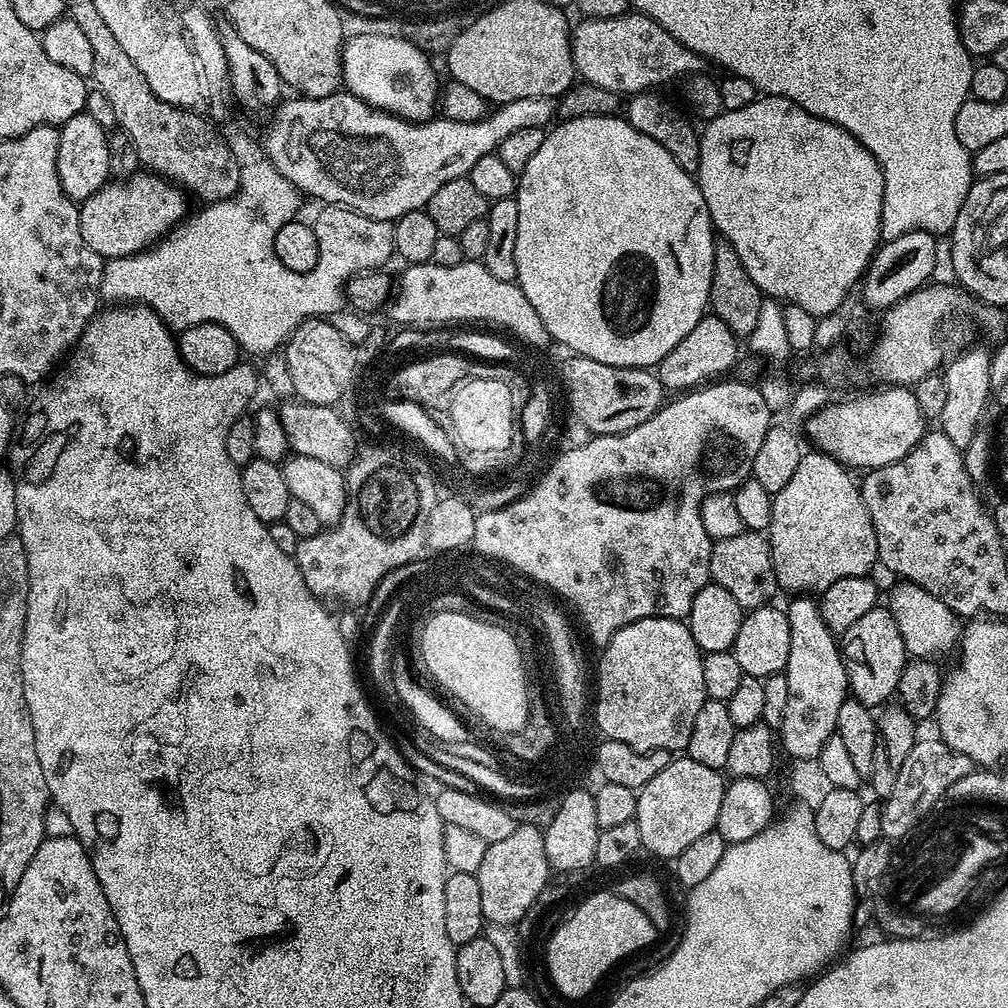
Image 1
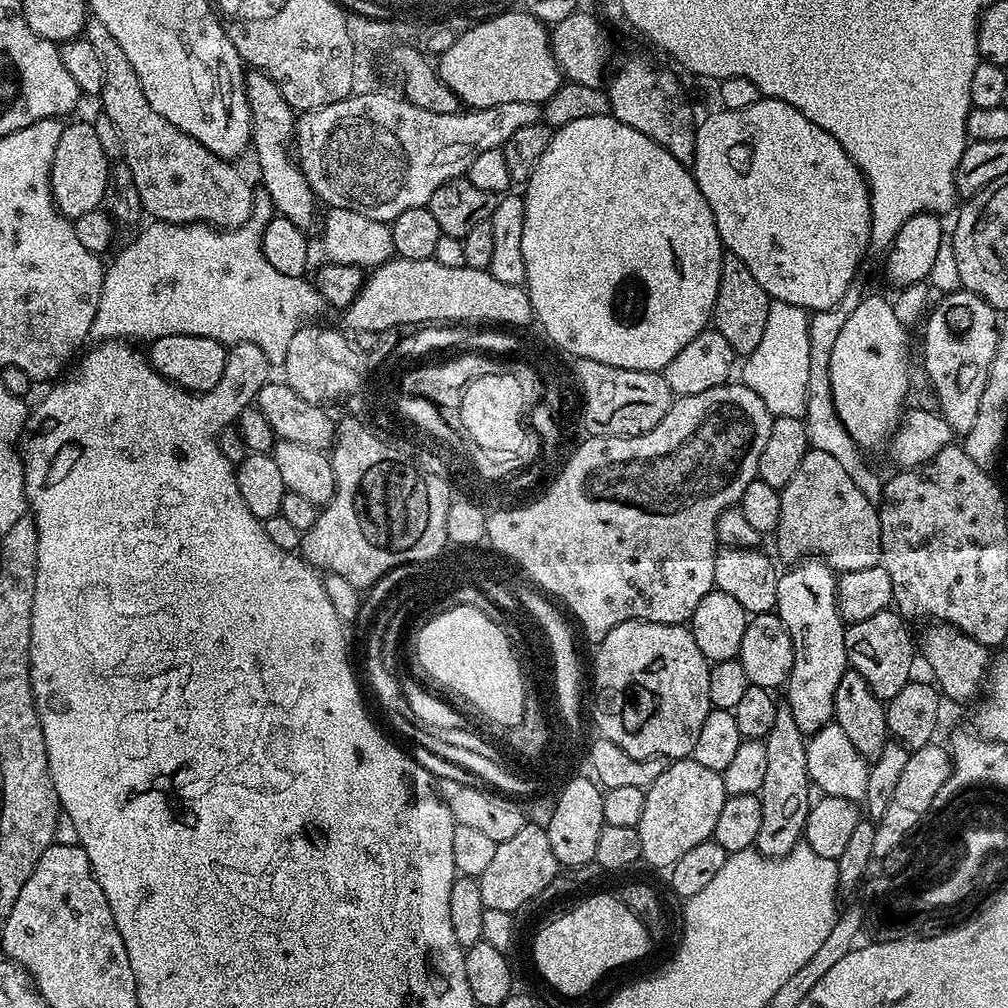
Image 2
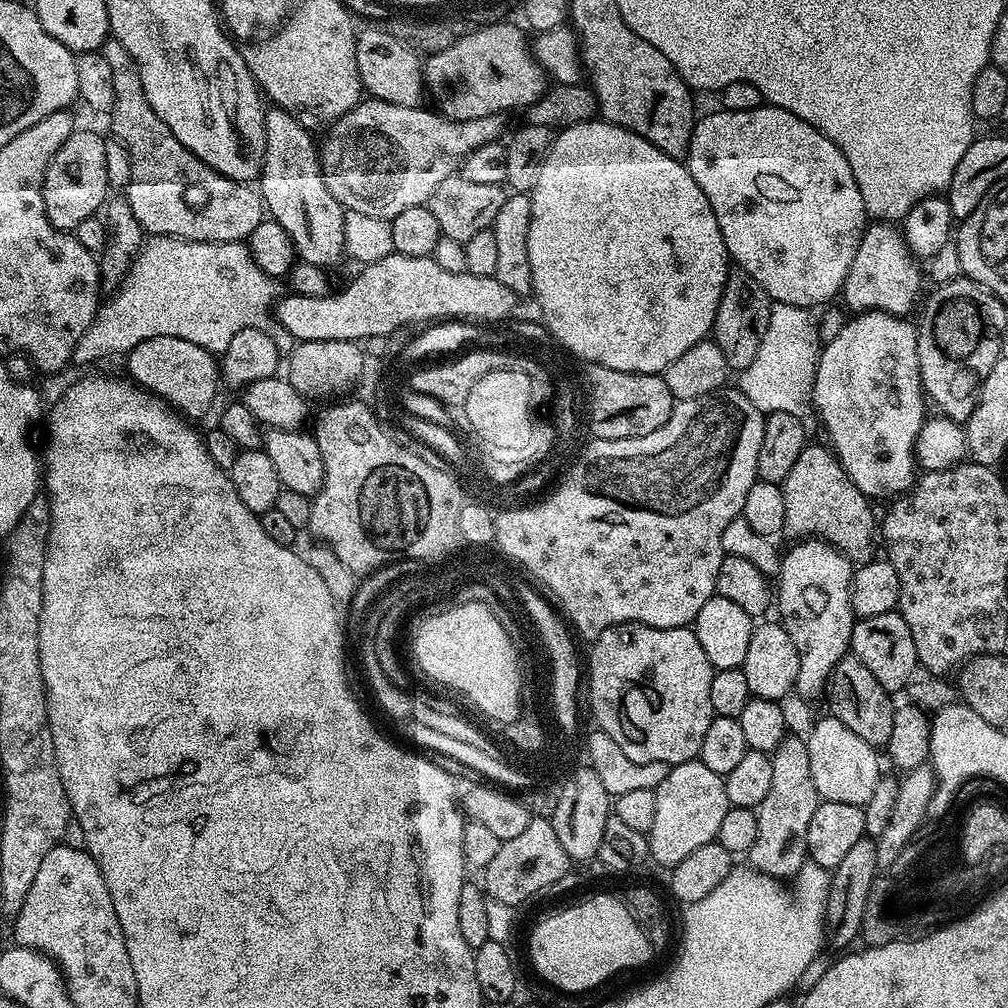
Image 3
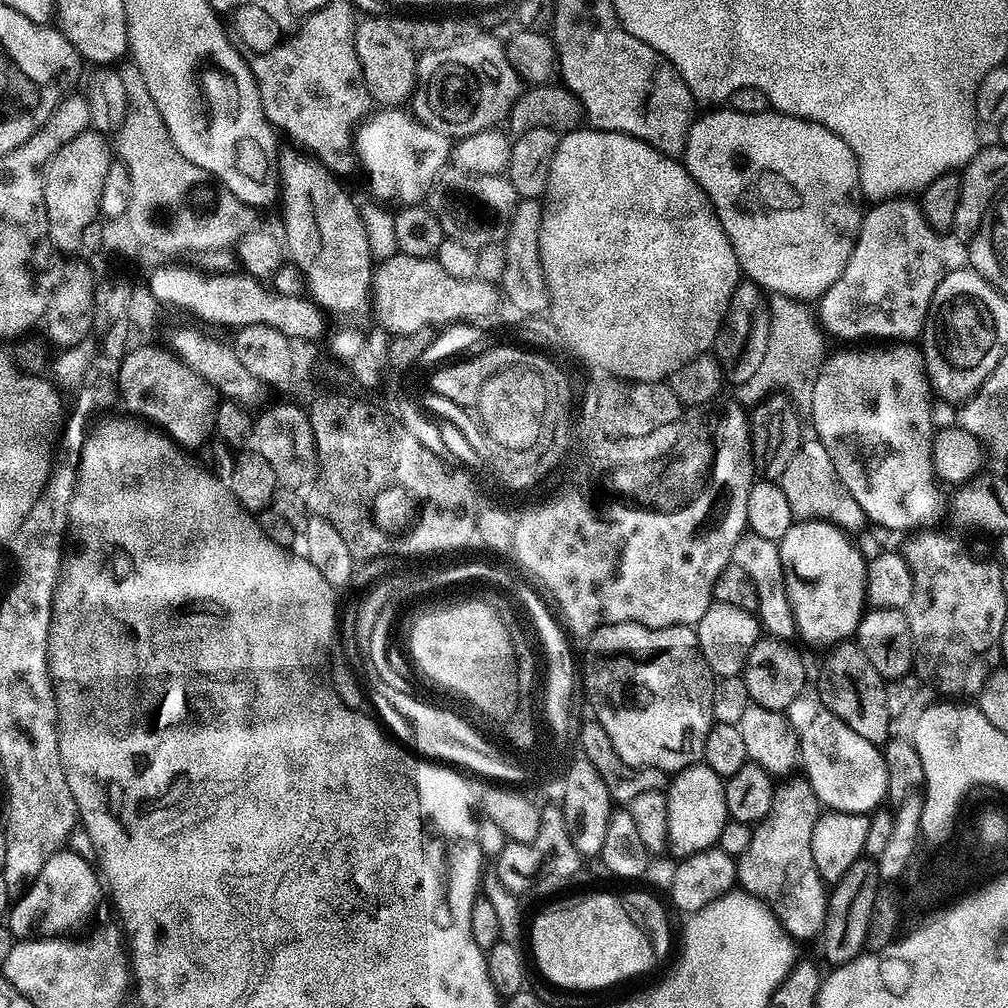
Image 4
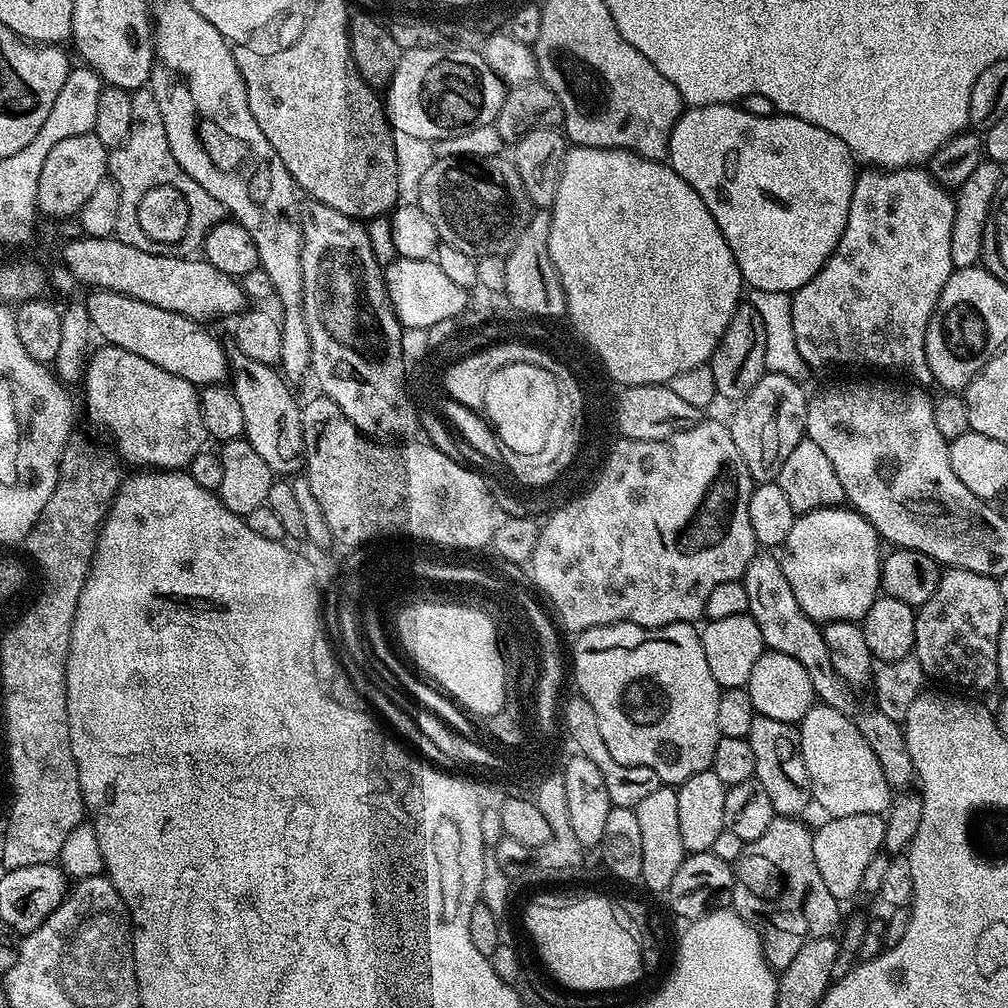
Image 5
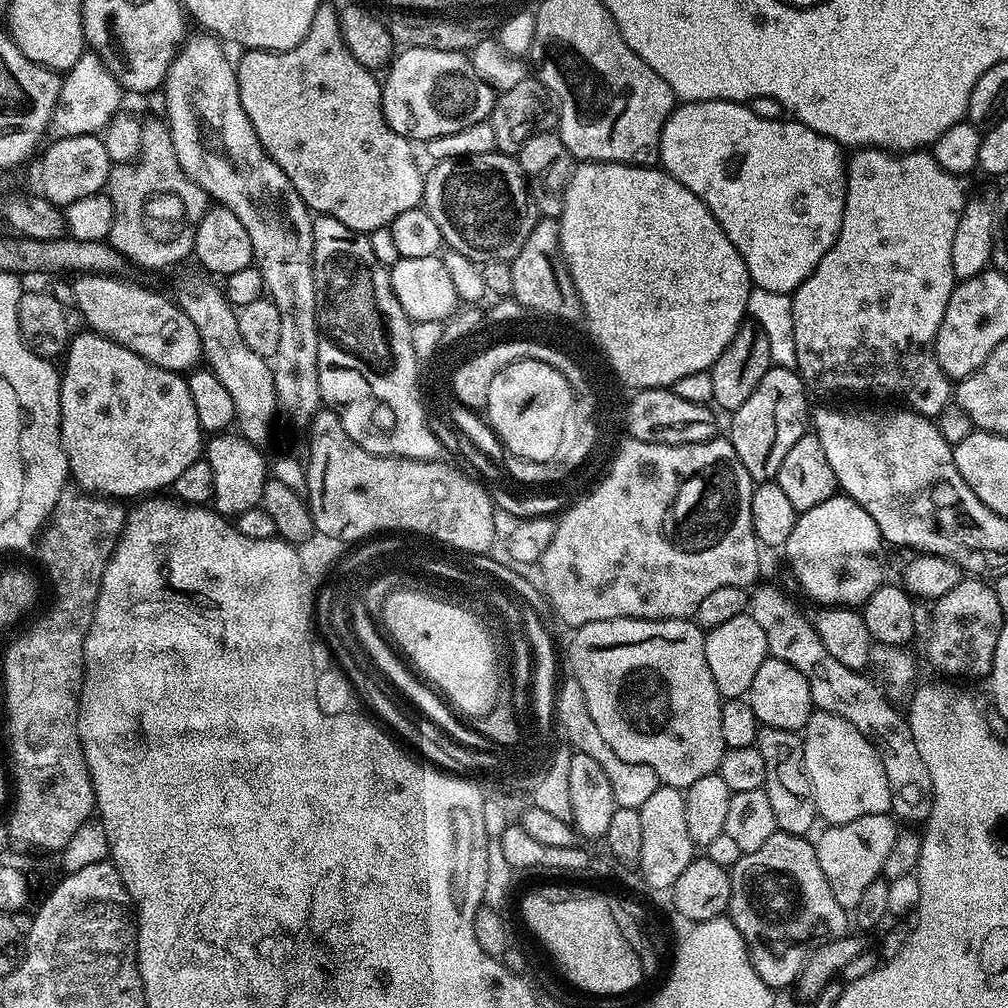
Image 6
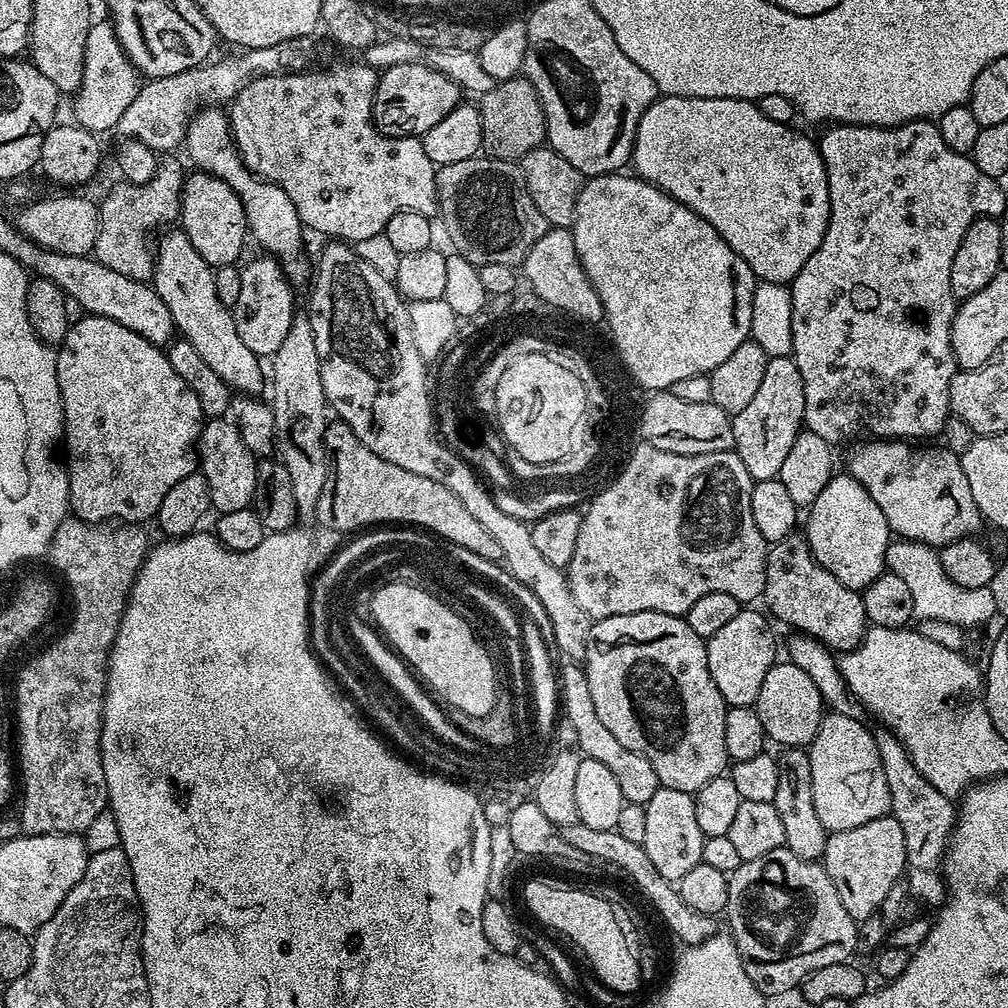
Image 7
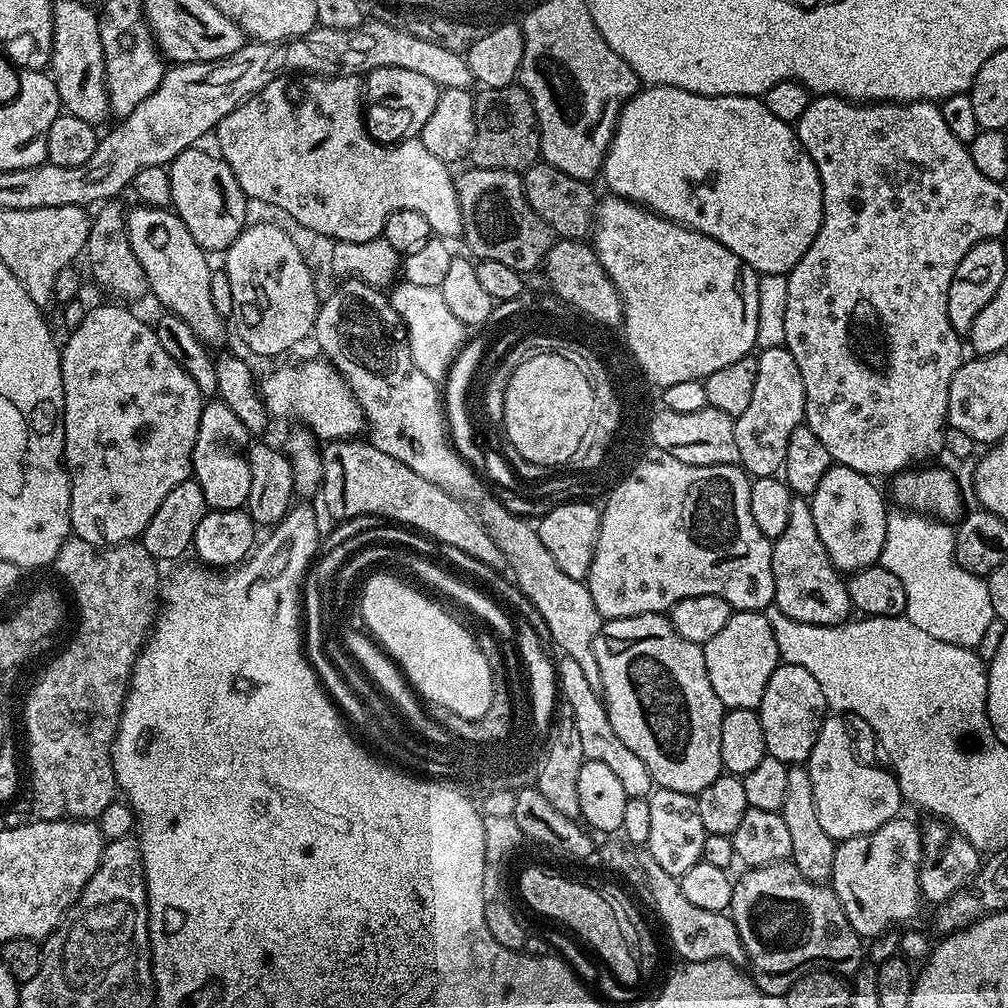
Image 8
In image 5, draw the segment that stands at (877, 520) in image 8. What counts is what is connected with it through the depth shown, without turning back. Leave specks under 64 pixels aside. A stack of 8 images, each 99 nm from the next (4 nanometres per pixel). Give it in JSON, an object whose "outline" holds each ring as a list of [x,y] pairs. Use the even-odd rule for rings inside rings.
{"outline":[[[837,506],[835,508],[819,508],[813,512],[805,512],[797,515],[794,526],[790,526],[790,534],[786,542],[782,545],[782,553],[779,557],[782,566],[782,574],[786,574],[786,582],[790,582],[790,590],[794,590],[794,598],[798,598],[798,606],[810,617],[811,620],[819,622],[821,625],[832,624],[836,620],[863,621],[864,616],[870,610],[870,606],[875,602],[877,596],[881,595],[880,570],[882,567],[882,541],[876,531],[876,527],[869,522],[866,517],[848,506]]]}

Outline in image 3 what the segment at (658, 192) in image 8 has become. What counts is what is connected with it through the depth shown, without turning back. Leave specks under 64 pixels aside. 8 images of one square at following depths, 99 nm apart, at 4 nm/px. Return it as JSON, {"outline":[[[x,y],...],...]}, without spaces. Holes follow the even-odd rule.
{"outline":[[[761,106],[754,110],[734,110],[733,112],[722,111],[709,117],[697,120],[692,127],[692,137],[686,157],[688,173],[698,182],[702,194],[710,202],[710,210],[714,210],[714,218],[718,218],[718,226],[722,230],[722,238],[726,242],[726,250],[731,263],[739,271],[750,274],[762,290],[766,290],[769,298],[778,304],[789,304],[809,310],[815,309],[815,304],[824,304],[832,295],[839,293],[844,286],[844,279],[854,262],[854,254],[860,245],[860,239],[864,237],[866,227],[866,213],[862,194],[858,190],[858,182],[854,182],[854,174],[850,170],[850,162],[842,154],[840,147],[830,138],[826,138],[810,122],[790,114],[790,110]]]}

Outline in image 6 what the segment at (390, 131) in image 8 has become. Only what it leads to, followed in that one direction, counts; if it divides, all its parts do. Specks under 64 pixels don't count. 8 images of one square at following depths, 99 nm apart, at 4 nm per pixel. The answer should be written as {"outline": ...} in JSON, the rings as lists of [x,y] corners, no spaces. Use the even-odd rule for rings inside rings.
{"outline":[[[415,46],[405,47],[401,52],[404,53],[401,56],[399,53],[391,61],[387,69],[388,77],[383,77],[380,89],[380,105],[390,130],[394,130],[399,136],[405,136],[413,142],[419,142],[419,140],[427,142],[491,117],[497,93],[485,80],[478,78],[478,74],[473,70],[469,57],[465,53]]]}

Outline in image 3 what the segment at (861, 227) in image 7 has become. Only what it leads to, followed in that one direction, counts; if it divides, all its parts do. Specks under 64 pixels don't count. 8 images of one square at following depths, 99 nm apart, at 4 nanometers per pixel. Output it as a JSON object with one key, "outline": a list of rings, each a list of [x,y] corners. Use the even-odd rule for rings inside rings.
{"outline":[[[872,222],[865,227],[864,237],[860,239],[858,250],[854,254],[854,262],[844,279],[842,297],[844,304],[852,314],[861,314],[864,312],[885,312],[886,315],[898,316],[901,318],[909,315],[908,311],[921,299],[920,296],[920,272],[922,276],[922,264],[911,249],[908,248],[907,241],[904,240],[903,231],[896,228],[892,222]]]}

